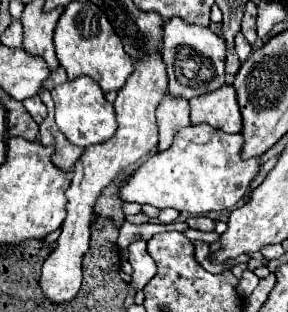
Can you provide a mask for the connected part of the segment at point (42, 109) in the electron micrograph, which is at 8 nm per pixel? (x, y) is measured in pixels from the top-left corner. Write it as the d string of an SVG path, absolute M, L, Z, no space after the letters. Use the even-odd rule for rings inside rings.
M32 96L24 100L24 108L30 112L30 116L36 120L36 124L42 124L42 120L46 118L46 106L40 100L40 96Z

